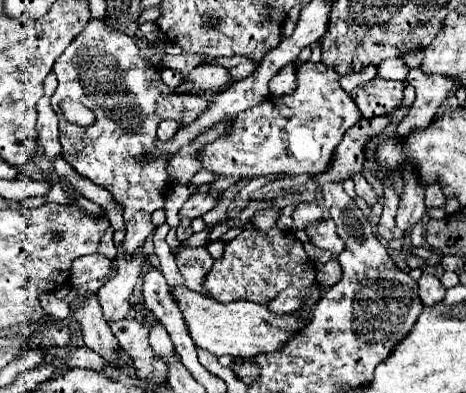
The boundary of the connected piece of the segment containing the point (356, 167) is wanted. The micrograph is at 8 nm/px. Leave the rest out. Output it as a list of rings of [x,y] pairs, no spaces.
[[[387,115],[373,117],[373,119],[361,119],[351,127],[351,131],[345,133],[343,141],[335,149],[335,159],[331,159],[331,167],[323,171],[323,175],[313,175],[315,185],[319,183],[343,183],[355,173],[361,173],[363,169],[363,145],[369,137],[379,135],[389,123]]]

